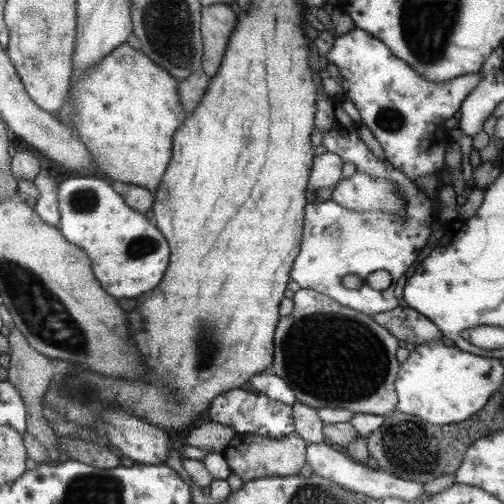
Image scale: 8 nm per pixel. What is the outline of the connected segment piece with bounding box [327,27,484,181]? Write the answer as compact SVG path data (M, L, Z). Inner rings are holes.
M357 27L346 34L335 36L333 48L327 54L327 58L329 62L337 66L338 82L344 90L344 96L356 105L361 121L380 142L386 161L394 168L406 173L412 181L420 176L428 176L428 174L437 172L441 174L442 166L445 164L444 146L446 144L440 144L438 138L442 138L444 134L444 122L462 109L463 102L467 100L472 91L476 90L476 85L483 80L484 74L482 72L470 73L444 83L430 82L409 63L404 62L404 59L397 56L391 47Z

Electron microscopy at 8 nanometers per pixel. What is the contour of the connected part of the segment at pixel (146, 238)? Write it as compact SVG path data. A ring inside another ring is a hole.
M94 177L65 178L56 188L56 202L60 211L58 227L64 238L67 238L68 242L76 242L80 248L92 254L92 262L96 262L96 278L104 282L104 290L108 290L108 294L116 298L136 298L142 292L148 292L158 286L170 262L168 242L160 234L160 230L148 222L146 216L142 216L125 203L110 183Z

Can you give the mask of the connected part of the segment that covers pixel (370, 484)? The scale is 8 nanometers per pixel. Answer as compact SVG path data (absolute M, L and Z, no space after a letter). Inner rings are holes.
M328 442L307 445L307 463L310 464L314 473L323 475L324 478L331 479L332 482L339 483L346 490L352 490L357 494L362 493L379 500L396 497L413 503L424 492L424 486L420 482L394 478L394 475L384 469L369 468L366 464L352 460L348 454L332 449Z

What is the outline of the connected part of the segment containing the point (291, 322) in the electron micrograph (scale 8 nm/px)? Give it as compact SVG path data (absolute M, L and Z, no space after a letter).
M294 288L291 299L292 314L280 317L275 331L275 369L272 372L285 380L297 402L316 409L346 409L380 416L392 412L399 402L395 383L400 362L396 360L398 340L387 327L380 326L371 315L352 310L312 289Z

